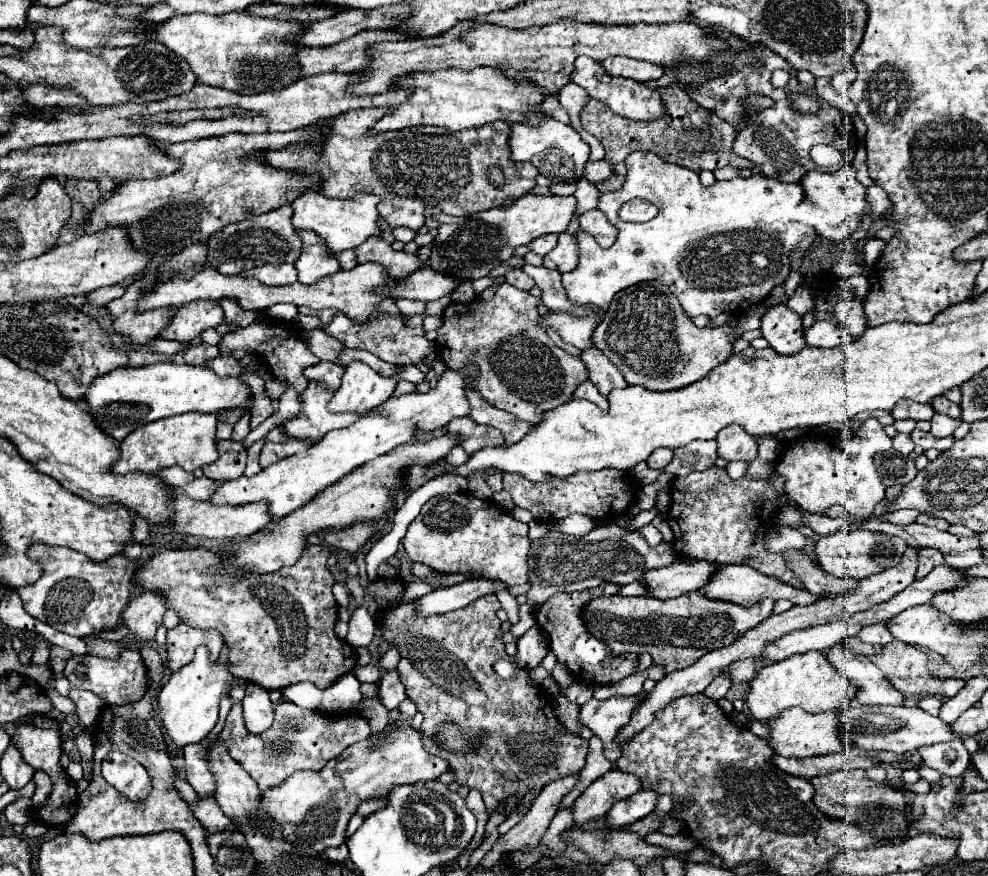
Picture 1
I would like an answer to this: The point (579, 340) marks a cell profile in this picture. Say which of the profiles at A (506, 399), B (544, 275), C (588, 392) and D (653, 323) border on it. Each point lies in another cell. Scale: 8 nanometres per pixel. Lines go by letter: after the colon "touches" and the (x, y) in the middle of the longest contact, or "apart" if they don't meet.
A: touches (540, 324)
B: touches (560, 312)
C: apart
D: touches (595, 329)

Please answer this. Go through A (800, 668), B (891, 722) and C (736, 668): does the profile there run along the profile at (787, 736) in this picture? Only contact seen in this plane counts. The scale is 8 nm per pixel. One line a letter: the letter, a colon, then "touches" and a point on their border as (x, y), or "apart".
A: touches (802, 709)
B: touches (839, 729)
C: apart

